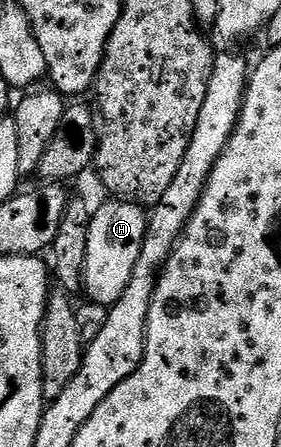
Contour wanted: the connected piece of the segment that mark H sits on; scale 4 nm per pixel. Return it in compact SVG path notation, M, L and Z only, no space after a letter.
M110 201L95 210L88 229L88 261L85 265L84 295L89 302L110 308L120 301L128 281L132 281L132 269L136 269L136 257L144 245L148 215L137 203Z

